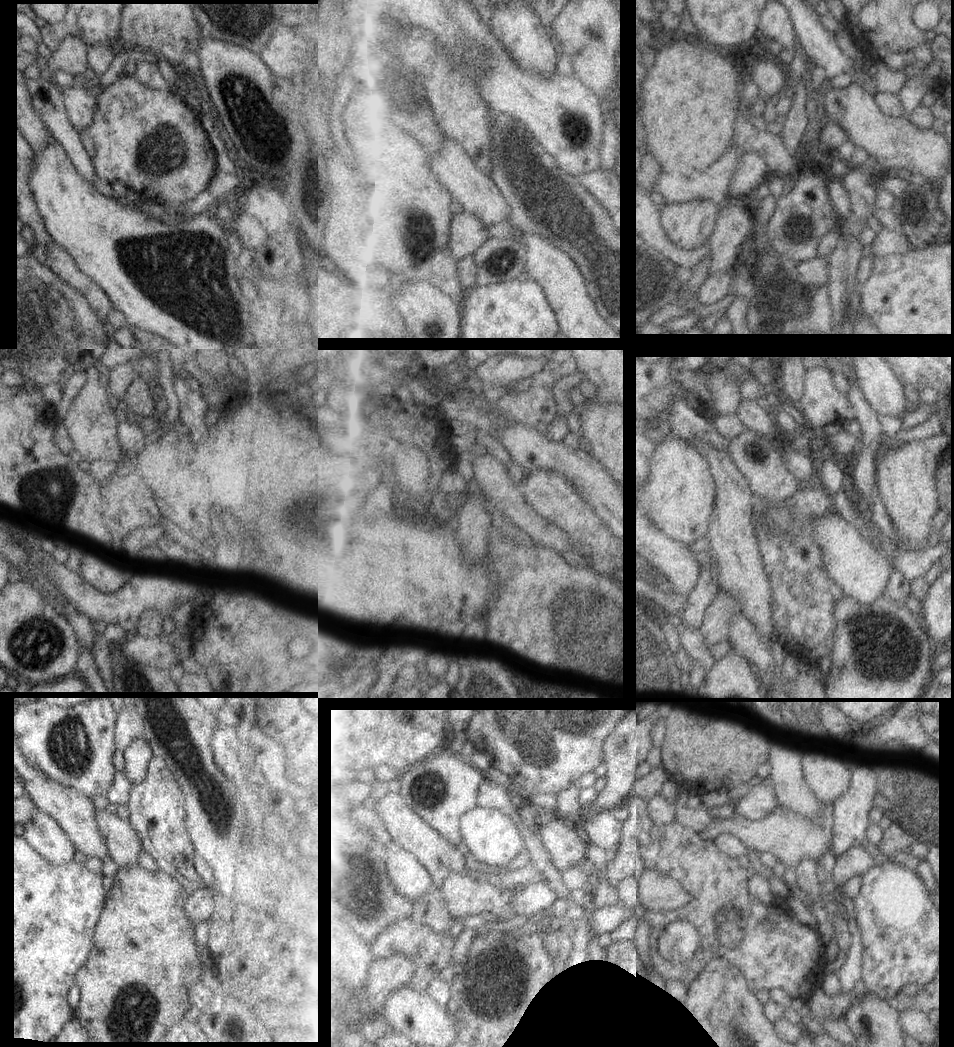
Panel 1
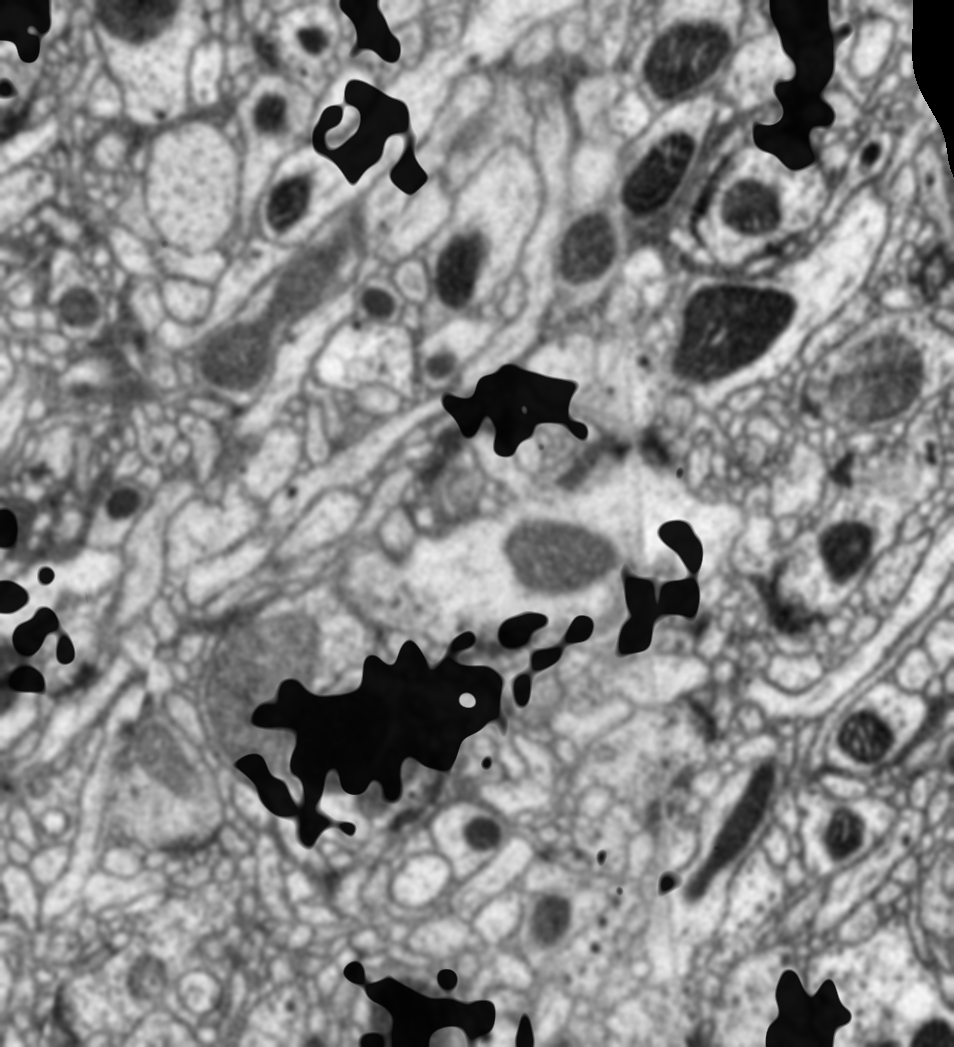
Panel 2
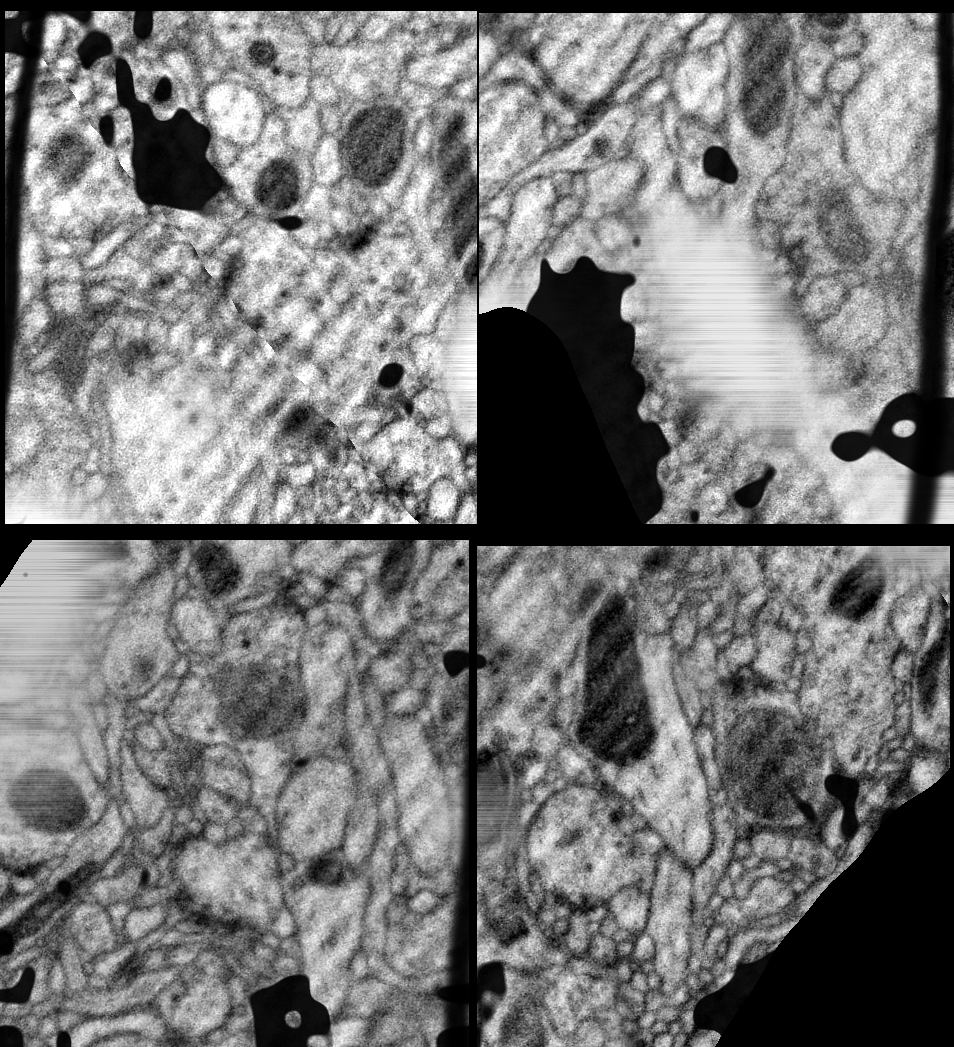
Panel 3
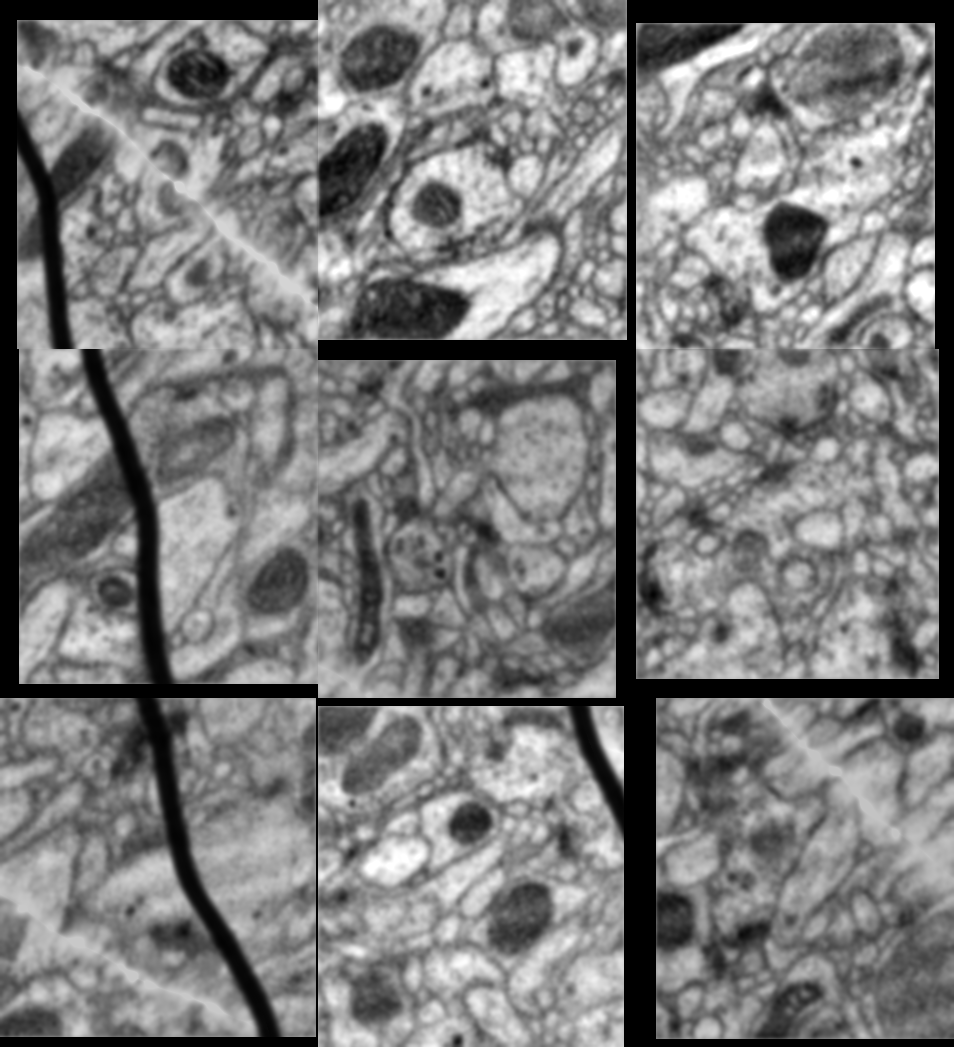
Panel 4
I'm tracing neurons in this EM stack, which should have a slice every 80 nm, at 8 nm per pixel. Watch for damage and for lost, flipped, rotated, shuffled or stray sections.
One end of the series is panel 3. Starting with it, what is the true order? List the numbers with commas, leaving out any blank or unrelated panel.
3, 4, 1, 2

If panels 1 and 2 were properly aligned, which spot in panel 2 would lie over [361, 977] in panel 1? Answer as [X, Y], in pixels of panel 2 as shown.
[541, 1013]

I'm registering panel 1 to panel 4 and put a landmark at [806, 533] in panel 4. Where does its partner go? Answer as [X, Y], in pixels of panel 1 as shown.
[673, 899]

